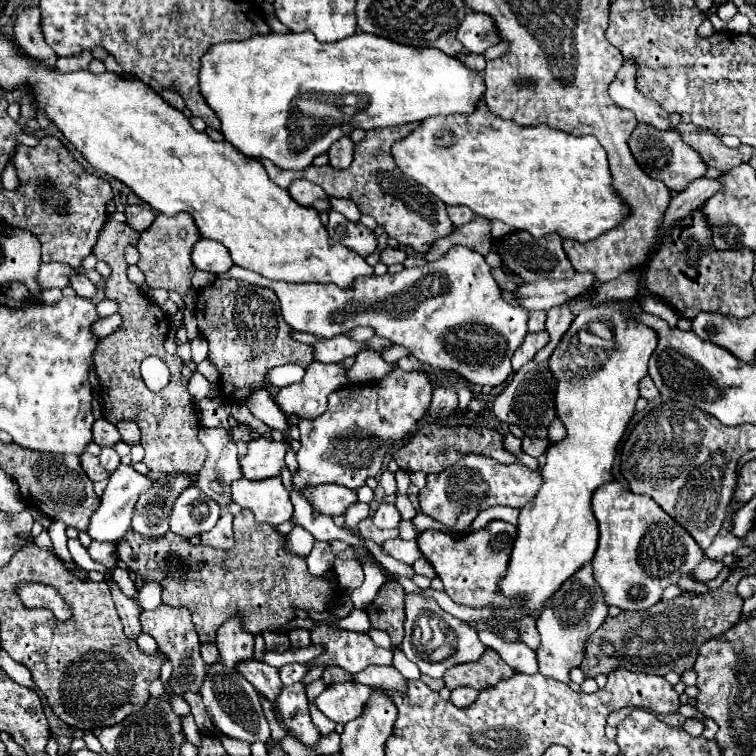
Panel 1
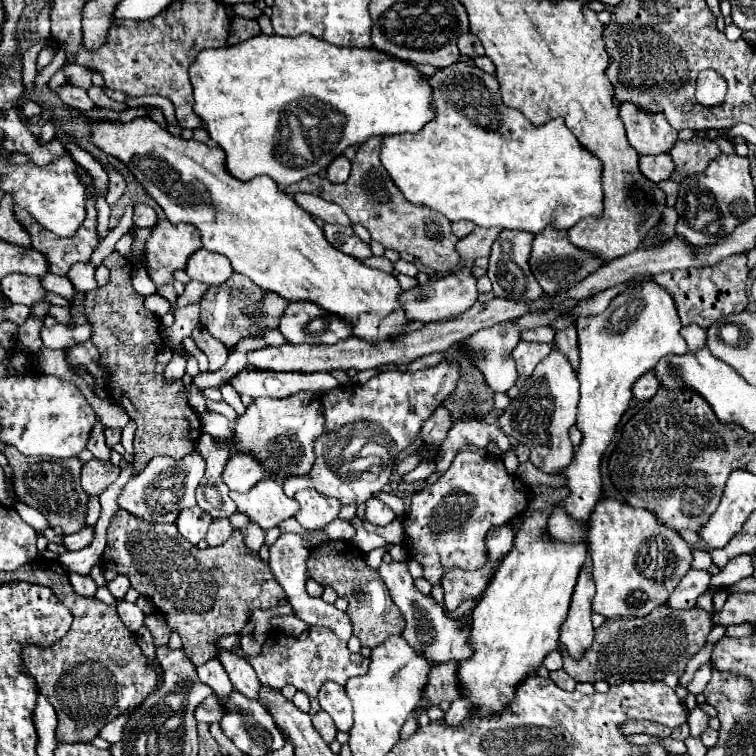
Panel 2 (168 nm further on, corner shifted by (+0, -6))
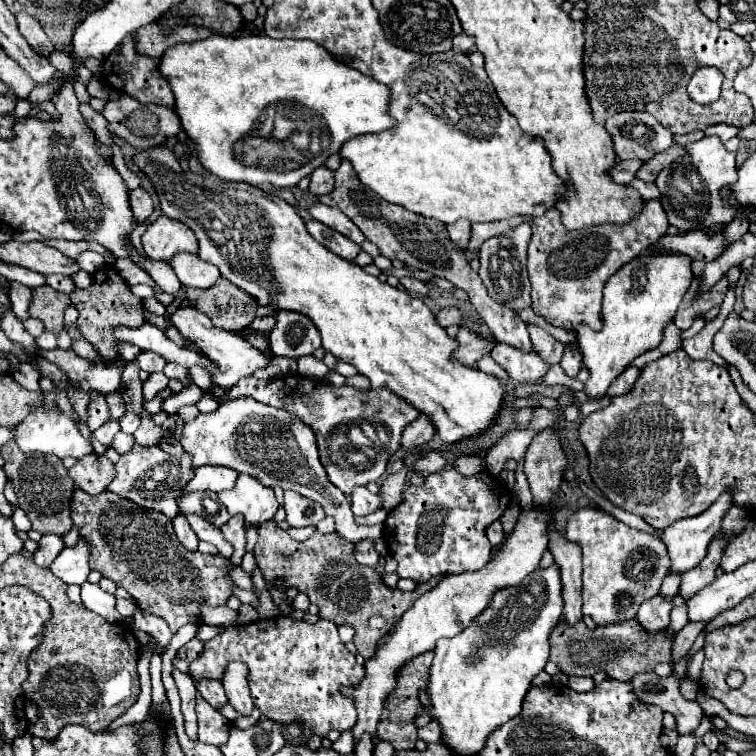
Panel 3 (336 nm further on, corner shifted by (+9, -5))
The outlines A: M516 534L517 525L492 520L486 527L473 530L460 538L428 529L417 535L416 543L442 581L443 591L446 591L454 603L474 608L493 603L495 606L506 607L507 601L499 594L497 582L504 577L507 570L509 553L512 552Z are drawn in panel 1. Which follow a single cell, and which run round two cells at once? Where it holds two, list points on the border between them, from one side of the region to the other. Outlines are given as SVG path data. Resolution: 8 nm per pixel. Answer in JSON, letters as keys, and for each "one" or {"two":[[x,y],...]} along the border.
{"A":"one"}

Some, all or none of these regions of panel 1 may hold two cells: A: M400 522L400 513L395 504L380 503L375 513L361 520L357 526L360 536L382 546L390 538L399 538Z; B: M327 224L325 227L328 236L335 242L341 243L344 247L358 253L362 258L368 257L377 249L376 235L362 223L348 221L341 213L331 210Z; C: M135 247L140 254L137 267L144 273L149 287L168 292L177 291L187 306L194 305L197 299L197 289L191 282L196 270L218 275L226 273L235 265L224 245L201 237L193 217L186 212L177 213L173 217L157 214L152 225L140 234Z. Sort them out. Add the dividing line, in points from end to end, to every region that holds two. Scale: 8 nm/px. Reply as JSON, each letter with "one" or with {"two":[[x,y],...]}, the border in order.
{"A":{"two":[[371,517],[371,520],[380,528],[398,528]]},"B":"one","C":{"two":[[202,239],[190,252],[191,263],[197,269]]}}

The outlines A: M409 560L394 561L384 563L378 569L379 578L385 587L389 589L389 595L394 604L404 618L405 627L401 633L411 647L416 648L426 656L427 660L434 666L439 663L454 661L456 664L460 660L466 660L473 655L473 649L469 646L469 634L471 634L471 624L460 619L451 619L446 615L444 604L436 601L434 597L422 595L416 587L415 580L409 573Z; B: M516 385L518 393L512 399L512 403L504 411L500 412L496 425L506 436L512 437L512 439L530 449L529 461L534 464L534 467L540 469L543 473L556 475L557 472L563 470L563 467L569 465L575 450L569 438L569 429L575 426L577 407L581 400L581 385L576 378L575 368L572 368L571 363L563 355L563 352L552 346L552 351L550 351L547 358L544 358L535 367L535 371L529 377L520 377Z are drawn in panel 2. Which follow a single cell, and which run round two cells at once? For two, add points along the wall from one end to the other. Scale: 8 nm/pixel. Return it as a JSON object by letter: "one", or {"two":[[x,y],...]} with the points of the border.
{"A":"one","B":"one"}

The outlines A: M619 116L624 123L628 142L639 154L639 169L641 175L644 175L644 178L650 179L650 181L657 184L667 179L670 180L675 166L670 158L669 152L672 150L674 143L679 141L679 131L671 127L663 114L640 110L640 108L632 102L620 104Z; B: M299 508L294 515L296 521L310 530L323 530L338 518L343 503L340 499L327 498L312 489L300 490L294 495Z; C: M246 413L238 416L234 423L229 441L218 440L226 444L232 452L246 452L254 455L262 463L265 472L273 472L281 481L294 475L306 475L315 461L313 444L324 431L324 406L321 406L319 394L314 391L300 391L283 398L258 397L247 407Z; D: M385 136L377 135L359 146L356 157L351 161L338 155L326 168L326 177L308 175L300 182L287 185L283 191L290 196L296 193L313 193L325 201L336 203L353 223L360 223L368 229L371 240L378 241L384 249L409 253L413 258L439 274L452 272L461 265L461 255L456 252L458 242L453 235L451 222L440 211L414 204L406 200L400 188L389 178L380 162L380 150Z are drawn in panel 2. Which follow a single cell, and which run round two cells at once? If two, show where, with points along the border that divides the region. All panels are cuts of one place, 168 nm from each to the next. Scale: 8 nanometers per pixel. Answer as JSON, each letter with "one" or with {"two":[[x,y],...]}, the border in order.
{"A":{"two":[[668,153],[646,153],[639,155]]},"B":"one","C":"one","D":{"two":[[351,162],[349,175],[343,182],[332,182],[325,177]]}}

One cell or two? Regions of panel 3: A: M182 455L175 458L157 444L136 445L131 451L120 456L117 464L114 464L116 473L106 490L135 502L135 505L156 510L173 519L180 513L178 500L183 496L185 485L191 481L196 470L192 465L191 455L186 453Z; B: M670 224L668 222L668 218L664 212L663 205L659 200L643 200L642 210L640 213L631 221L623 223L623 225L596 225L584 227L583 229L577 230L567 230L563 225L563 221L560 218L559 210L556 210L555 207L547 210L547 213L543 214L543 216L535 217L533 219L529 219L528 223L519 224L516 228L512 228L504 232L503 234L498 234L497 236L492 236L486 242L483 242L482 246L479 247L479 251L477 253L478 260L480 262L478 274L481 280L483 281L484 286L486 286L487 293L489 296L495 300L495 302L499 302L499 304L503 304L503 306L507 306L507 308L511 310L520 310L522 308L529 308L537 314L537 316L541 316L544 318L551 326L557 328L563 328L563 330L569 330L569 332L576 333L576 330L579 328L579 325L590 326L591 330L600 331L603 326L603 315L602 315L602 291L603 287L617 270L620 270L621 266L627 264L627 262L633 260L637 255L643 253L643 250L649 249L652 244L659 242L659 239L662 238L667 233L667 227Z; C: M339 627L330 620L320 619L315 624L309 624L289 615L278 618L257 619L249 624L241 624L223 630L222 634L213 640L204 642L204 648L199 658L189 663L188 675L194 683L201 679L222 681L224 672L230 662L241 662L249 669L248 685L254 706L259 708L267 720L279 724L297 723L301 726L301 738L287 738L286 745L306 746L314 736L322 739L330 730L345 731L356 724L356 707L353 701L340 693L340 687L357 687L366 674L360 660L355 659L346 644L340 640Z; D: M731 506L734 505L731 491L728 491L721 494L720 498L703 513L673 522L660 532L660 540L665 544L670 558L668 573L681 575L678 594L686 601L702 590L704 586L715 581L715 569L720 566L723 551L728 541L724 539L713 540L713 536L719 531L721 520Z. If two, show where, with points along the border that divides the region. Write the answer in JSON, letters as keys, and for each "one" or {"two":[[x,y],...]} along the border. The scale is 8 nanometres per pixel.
{"A":"one","B":{"two":[[529,222],[531,235],[527,244],[526,272],[531,286],[529,292],[531,306]]},"C":"one","D":{"two":[[713,540],[699,563],[681,575]]}}

